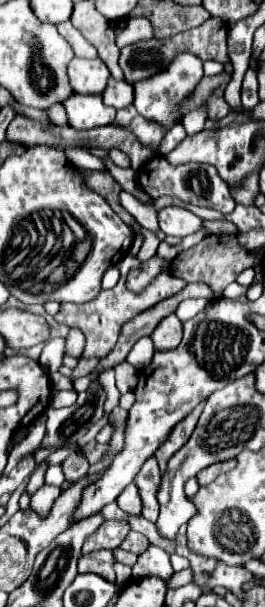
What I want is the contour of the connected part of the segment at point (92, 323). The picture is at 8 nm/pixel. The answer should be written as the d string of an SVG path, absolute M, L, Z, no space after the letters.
M127 255L125 259L121 259L117 263L119 271L121 271L121 279L119 283L109 289L109 291L101 291L93 301L89 303L83 303L81 307L77 303L63 303L59 313L55 315L55 321L57 323L63 323L63 325L69 325L69 327L79 327L85 337L87 337L87 345L85 345L85 353L83 357L105 357L113 345L117 343L117 337L119 337L119 329L123 323L127 323L131 317L135 317L137 313L141 311L147 311L149 307L157 305L159 301L167 299L167 297L173 297L175 293L179 293L183 287L185 287L185 281L173 277L169 271L163 271L159 273L149 287L145 287L141 293L131 293L125 289L125 279L127 279L127 273L133 269L133 257Z

